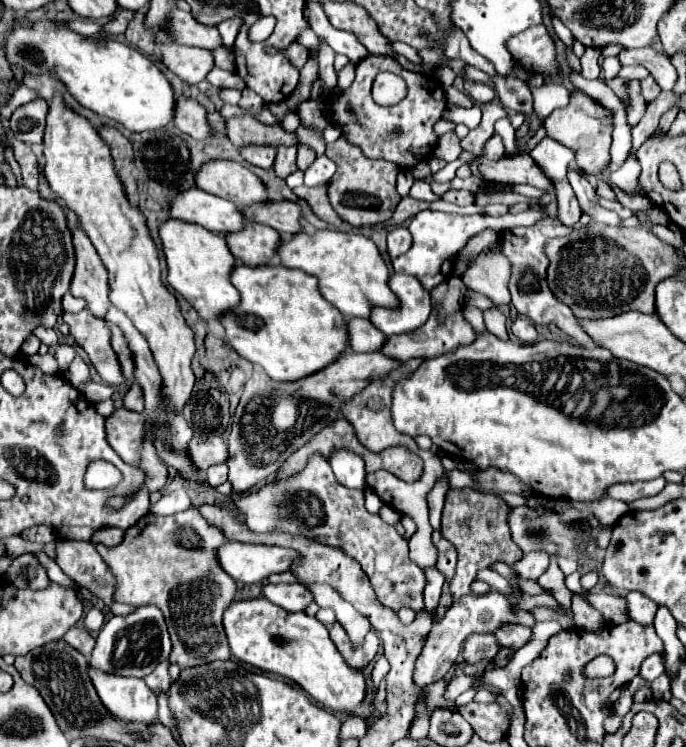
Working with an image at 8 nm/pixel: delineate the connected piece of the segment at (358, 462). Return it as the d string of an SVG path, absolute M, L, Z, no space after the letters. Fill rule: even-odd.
M347 449L333 451L329 465L335 477L339 479L339 483L343 483L345 487L351 487L351 489L365 487L365 461L357 453Z

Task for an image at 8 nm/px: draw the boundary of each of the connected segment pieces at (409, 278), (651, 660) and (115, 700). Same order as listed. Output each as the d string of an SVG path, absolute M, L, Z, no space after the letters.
M395 273L389 279L389 285L401 299L401 307L393 313L389 309L373 309L371 323L385 335L401 335L415 331L429 319L433 311L431 293L413 275Z
M651 655L651 657L647 657L647 659L643 661L639 675L651 683L651 681L657 679L663 671L665 671L665 667L663 667L663 657L661 657L661 655Z
M89 669L89 675L101 703L113 717L127 723L157 723L157 697L143 679L105 675L95 669Z

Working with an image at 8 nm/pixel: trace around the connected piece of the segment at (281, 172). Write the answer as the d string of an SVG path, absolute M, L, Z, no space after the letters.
M277 147L277 157L273 163L273 171L277 173L277 177L285 179L287 175L297 171L295 153L297 153L297 147Z

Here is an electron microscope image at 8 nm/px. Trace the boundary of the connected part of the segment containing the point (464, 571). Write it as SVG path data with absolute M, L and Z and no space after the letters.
M449 489L445 497L445 509L441 517L441 533L459 553L457 571L451 579L451 595L459 599L463 595L475 595L471 591L471 583L477 577L477 571L489 569L493 563L503 561L511 569L523 557L523 551L511 539L511 531L507 527L507 511L511 507L497 495L477 493L473 489Z

